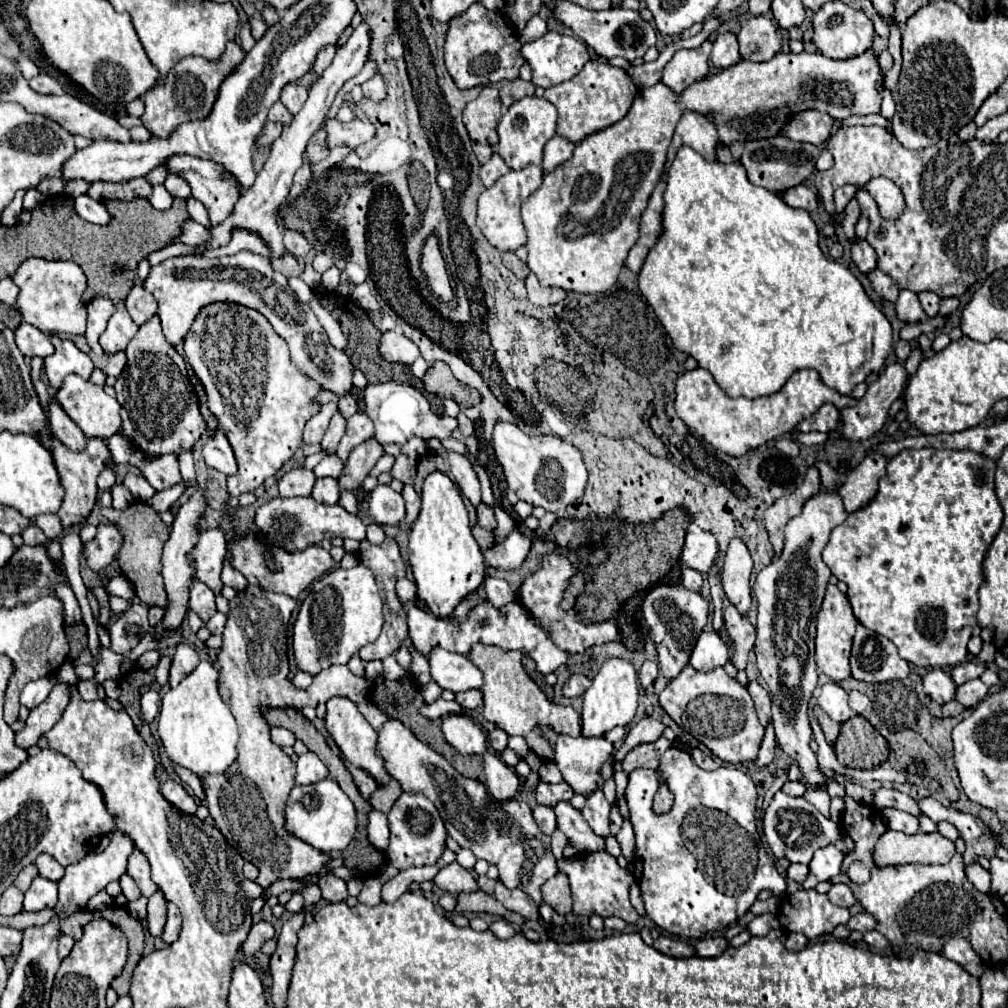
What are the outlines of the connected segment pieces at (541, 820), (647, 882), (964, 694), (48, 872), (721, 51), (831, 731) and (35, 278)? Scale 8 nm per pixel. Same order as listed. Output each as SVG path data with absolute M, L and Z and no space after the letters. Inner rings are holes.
M537 805L533 809L533 817L539 825L539 829L545 833L545 835L551 835L555 829L557 829L557 819L555 819L555 811L551 807L543 807L543 805Z
M677 747L663 753L659 771L635 769L629 773L625 789L625 801L631 813L631 823L637 837L637 851L633 857L635 881L641 887L647 917L661 929L679 935L681 939L701 939L705 933L719 931L745 915L755 903L757 895L767 889L775 897L785 893L785 879L777 873L775 863L749 833L757 833L755 827L755 803L757 787L751 777L735 767L721 767L717 771L705 771L695 765L693 757ZM659 779L665 779L673 793L673 809L667 815L655 815L651 801L659 789Z
M973 679L969 683L963 683L957 687L955 699L963 703L965 707L975 707L983 697L987 695L987 685L981 679Z
M39 855L37 857L37 861L35 861L35 865L39 867L39 875L41 877L45 877L45 879L49 879L49 881L61 881L63 879L63 873L65 873L65 867L63 865L59 865L51 855Z
M721 33L721 35L717 35L709 59L711 59L713 67L717 67L717 69L727 69L727 67L739 63L741 55L739 55L737 37L733 33Z
M817 705L813 711L815 711L815 717L817 717L817 721L819 721L819 725L821 725L823 733L825 733L825 739L827 739L829 743L835 743L841 725L839 725L839 723L833 723L833 721L829 719L829 715L825 715L825 711L821 711L819 705Z
M27 259L17 273L11 277L19 291L17 309L23 319L45 333L71 333L83 335L87 323L87 311L81 295L87 287L87 277L83 269L73 261L47 261L47 259Z

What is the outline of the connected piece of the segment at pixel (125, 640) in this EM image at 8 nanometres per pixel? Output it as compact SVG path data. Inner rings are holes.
M131 603L131 607L109 627L111 649L115 653L127 653L143 639L149 629L151 625L147 621L147 607L141 603Z

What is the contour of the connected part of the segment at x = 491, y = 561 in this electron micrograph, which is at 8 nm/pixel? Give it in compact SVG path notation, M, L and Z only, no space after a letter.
M513 529L503 543L485 551L485 563L493 569L513 571L521 567L529 551L531 551L531 541L525 535L521 535L517 529Z

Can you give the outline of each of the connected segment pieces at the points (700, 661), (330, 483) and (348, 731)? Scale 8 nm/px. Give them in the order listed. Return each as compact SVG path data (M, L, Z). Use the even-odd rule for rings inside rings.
M711 631L711 633L701 633L699 641L691 653L691 665L705 673L705 671L713 671L717 667L725 667L725 663L729 661L729 651L725 647L725 643L721 641L721 637Z
M317 479L315 487L313 487L313 499L317 503L325 503L325 505L335 505L339 501L339 483L335 479Z
M343 697L329 699L327 701L327 715L325 715L325 729L329 731L329 735L333 737L333 741L337 743L337 747L341 749L341 753L347 761L351 761L353 765L365 769L379 785L387 785L391 781L391 777L387 775L385 767L383 767L383 759L375 751L377 731L365 721L365 717L359 713L359 709L353 701L343 699Z

